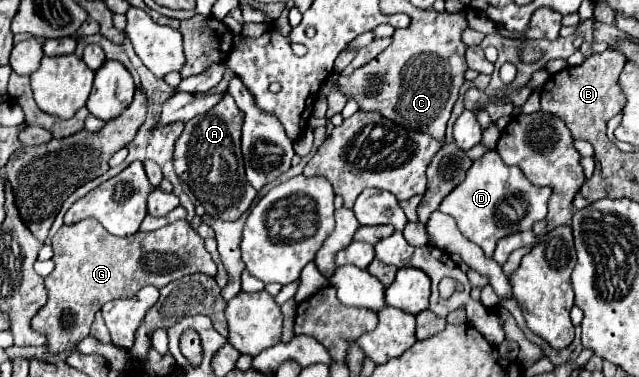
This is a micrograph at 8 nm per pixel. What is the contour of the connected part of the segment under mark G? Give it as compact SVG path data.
M85 218L75 224L63 224L59 232L53 236L53 262L55 270L45 278L45 286L49 290L49 300L47 304L37 312L37 316L31 320L31 326L47 334L49 344L47 348L51 352L61 352L61 350L71 350L75 348L83 338L87 338L91 322L95 318L95 312L101 310L101 306L111 300L111 298L127 298L141 290L143 286L165 286L177 278L183 278L185 274L207 274L207 276L217 276L217 264L211 260L211 254L205 250L205 240L185 222L179 220L175 224L169 224L165 228L159 228L155 232L135 232L131 236L113 236L109 234L99 220L95 218Z

